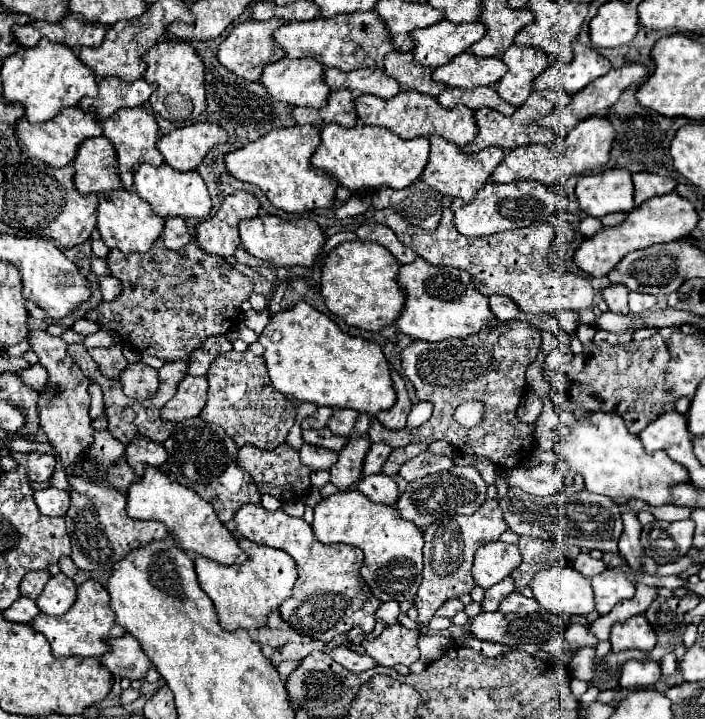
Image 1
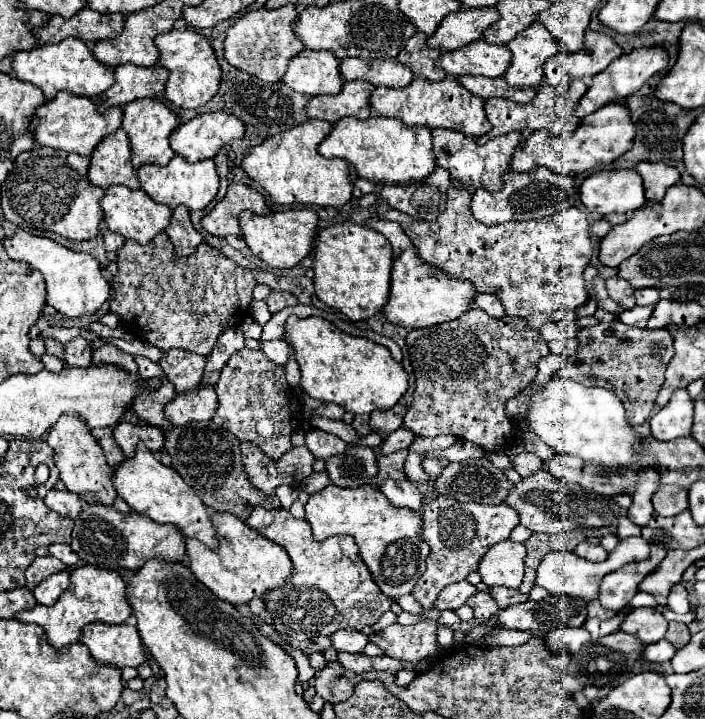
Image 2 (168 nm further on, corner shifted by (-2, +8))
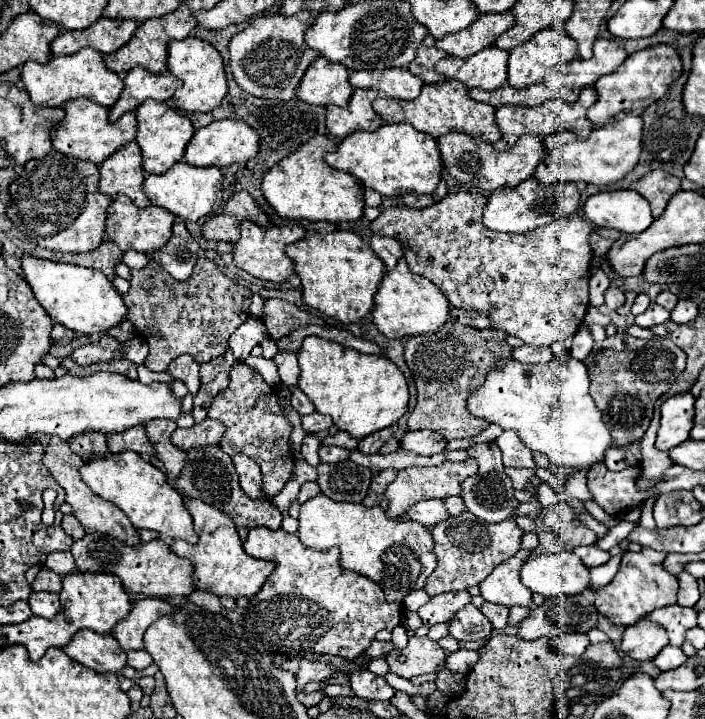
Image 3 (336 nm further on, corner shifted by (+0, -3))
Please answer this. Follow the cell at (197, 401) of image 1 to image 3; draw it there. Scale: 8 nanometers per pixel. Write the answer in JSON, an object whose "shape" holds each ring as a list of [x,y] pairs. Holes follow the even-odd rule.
{"shape":[[[207,418],[205,422],[195,424],[191,428],[175,430],[173,432],[173,444],[179,450],[185,450],[185,452],[201,450],[201,448],[207,448],[207,446],[219,446],[223,432],[225,432],[225,428],[223,428],[221,422]]]}

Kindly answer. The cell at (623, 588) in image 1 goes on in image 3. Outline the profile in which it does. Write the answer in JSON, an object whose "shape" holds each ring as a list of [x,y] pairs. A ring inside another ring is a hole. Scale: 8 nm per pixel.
{"shape":[[[641,548],[641,552],[627,552],[621,560],[615,578],[605,588],[595,592],[595,608],[599,610],[599,614],[609,618],[613,624],[633,626],[635,622],[651,614],[655,608],[675,604],[679,582],[663,568],[665,558],[665,552],[657,552],[651,548]]]}

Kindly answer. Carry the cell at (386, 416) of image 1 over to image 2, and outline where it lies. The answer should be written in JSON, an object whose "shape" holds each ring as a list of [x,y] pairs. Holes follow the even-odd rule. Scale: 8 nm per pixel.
{"shape":[[[397,403],[395,407],[387,409],[387,411],[375,411],[371,413],[371,427],[375,431],[383,433],[393,433],[403,425],[403,417],[407,413],[407,405],[405,403]]]}

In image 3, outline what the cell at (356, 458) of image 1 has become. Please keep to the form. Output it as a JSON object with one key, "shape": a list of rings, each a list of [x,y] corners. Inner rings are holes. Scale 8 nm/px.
{"shape":[[[351,460],[337,464],[319,464],[317,484],[321,494],[335,502],[363,502],[371,484],[371,470],[357,466]]]}

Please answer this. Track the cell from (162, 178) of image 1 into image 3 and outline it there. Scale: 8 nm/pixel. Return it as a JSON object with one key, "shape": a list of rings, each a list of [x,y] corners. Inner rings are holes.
{"shape":[[[177,162],[163,174],[149,174],[143,182],[143,190],[147,198],[155,204],[161,206],[175,216],[183,220],[197,222],[201,216],[211,214],[217,208],[219,196],[221,196],[221,186],[223,186],[223,172],[219,166],[191,166],[187,162]]]}

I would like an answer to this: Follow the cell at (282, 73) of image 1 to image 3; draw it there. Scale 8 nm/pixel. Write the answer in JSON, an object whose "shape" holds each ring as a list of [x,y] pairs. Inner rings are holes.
{"shape":[[[319,56],[307,68],[299,84],[297,98],[317,106],[329,106],[329,104],[345,106],[351,94],[353,86],[349,84],[347,68]]]}

